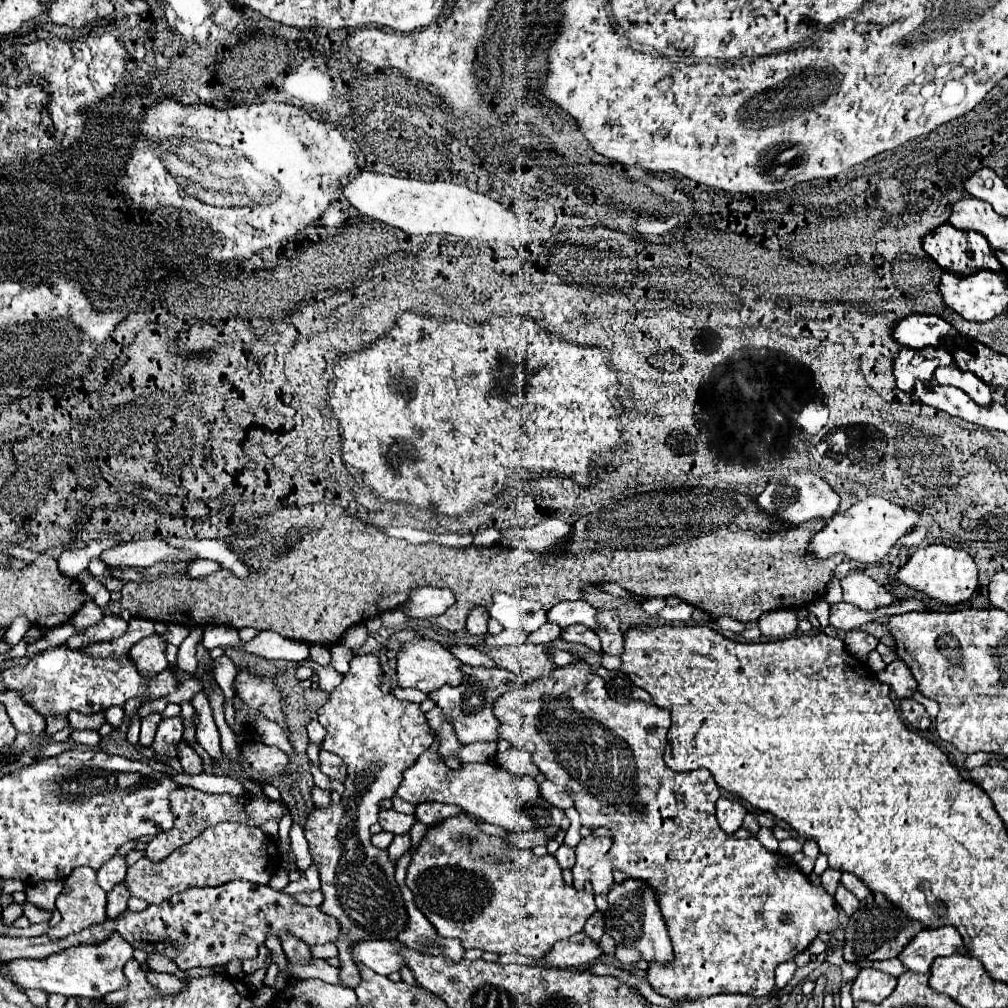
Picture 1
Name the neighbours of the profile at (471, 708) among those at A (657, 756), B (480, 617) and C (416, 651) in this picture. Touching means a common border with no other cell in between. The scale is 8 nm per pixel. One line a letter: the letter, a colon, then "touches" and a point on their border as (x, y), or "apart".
A: touches (493, 704)
B: apart
C: touches (449, 684)

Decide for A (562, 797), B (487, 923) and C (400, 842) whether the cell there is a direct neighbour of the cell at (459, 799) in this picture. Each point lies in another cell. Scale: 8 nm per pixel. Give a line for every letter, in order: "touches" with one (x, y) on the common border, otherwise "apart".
A: touches (545, 799)
B: touches (472, 817)
C: apart

